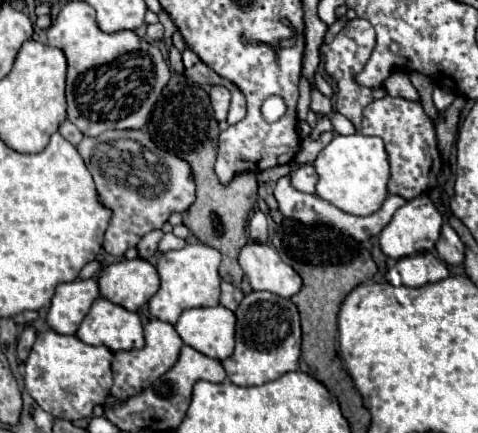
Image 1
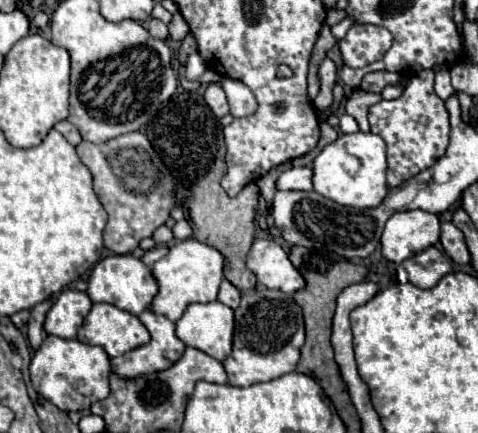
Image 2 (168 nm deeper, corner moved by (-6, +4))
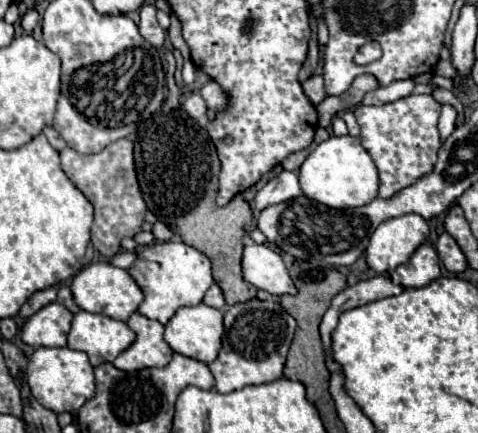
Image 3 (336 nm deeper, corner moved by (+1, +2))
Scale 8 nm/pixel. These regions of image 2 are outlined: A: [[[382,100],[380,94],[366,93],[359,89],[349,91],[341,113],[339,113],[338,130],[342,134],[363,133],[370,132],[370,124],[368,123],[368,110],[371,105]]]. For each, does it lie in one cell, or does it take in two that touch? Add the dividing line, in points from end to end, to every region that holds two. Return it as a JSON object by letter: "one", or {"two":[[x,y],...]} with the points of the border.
{"A":{"two":[[342,111],[345,111],[354,120],[360,130]]}}

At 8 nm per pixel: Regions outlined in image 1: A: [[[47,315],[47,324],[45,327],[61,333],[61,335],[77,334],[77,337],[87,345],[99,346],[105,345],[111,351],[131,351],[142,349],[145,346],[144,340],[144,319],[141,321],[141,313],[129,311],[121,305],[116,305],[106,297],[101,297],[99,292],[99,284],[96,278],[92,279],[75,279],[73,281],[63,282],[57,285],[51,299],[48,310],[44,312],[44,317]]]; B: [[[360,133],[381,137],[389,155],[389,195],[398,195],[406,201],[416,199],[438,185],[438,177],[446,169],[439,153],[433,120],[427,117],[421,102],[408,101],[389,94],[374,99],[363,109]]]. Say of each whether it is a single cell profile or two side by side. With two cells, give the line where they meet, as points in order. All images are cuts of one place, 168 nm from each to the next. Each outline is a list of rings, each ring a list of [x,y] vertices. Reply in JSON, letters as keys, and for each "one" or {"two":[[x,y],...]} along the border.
{"A":{"two":[[100,296],[90,305],[78,325],[76,333]]},"B":"one"}

